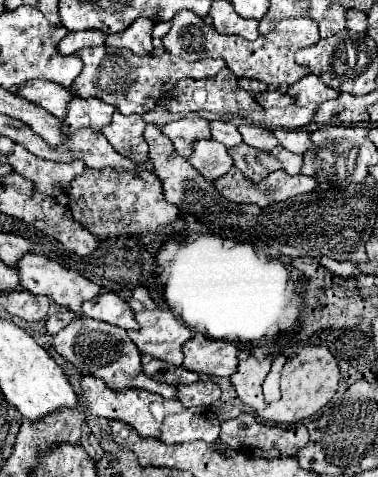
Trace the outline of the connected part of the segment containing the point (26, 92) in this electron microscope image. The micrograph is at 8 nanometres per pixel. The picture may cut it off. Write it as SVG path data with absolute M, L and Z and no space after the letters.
M44 79L26 81L16 95L46 109L48 113L52 113L58 119L62 119L62 115L66 115L66 103L72 99L72 95L64 87L60 87L58 83L44 81Z

